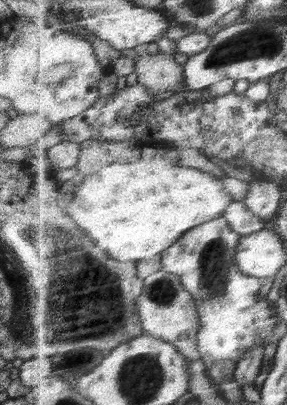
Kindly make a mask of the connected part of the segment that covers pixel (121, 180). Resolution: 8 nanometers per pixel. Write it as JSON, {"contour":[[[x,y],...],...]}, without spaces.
{"contour":[[[144,157],[129,165],[109,165],[101,173],[89,177],[77,190],[69,215],[89,231],[93,241],[103,245],[111,257],[121,261],[147,261],[172,248],[188,231],[223,217],[225,210],[236,199],[227,191],[224,181],[212,173],[187,166],[177,167],[172,160],[163,157]]]}

